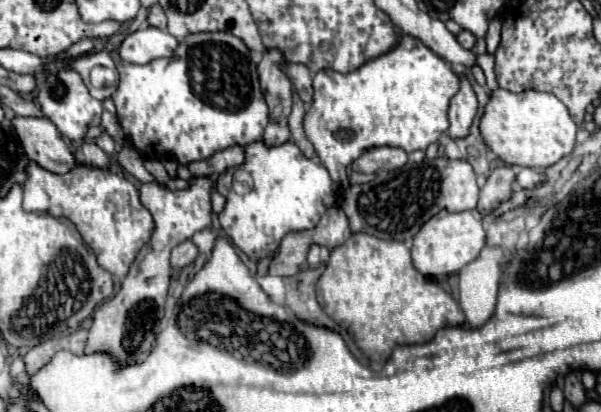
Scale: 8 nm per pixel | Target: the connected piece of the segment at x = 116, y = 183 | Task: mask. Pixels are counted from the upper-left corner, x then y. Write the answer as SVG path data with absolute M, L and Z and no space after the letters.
M28 162L24 172L24 210L48 212L56 218L62 214L64 218L68 218L78 228L84 242L94 250L98 264L112 276L124 278L136 254L150 240L154 230L152 214L140 204L138 188L124 176L112 174L110 170L82 164L74 166L66 174L54 174L44 170L36 162Z

